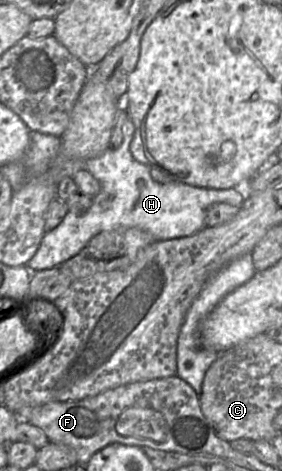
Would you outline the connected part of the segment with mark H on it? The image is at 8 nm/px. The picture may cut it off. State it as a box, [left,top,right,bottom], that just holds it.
[27,118,247,271]

